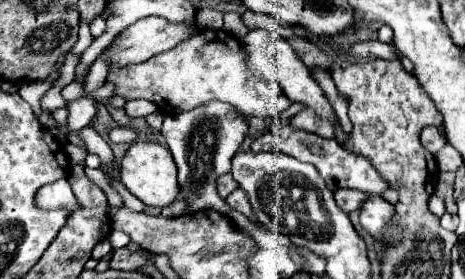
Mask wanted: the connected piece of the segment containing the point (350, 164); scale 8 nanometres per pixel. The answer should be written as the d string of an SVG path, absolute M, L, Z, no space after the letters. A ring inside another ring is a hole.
M283 126L281 130L277 132L267 132L263 136L259 136L253 144L251 144L251 150L253 152L269 152L269 150L275 150L275 152L285 152L301 162L309 162L313 164L321 178L325 180L325 184L335 192L335 190L341 190L341 188L353 188L353 190L361 190L361 192L367 192L367 194L383 194L389 184L387 180L375 170L375 166L371 164L369 158L361 156L361 154L353 154L353 152L347 152L341 144L337 144L335 140L327 140L327 138L321 138L317 134L311 134L311 132L303 132L303 130L295 130L291 126Z

